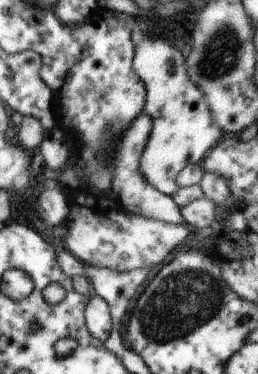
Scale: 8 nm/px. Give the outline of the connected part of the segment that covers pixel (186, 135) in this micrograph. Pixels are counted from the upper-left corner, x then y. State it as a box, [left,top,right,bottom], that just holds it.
[132,33,222,196]

